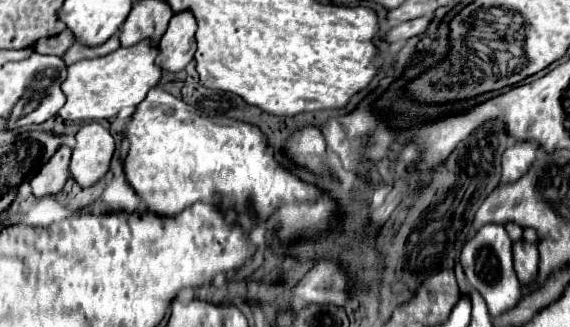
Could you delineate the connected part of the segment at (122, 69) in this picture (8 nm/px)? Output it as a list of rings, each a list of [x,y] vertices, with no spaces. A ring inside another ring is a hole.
[[[145,38],[133,46],[117,48],[107,56],[79,60],[71,64],[67,80],[61,84],[67,102],[59,110],[59,116],[63,120],[73,120],[73,122],[91,122],[91,120],[111,118],[121,108],[137,106],[139,102],[145,100],[147,92],[159,84],[161,68],[155,64],[159,52],[161,52],[159,46],[153,44],[149,38]]]

